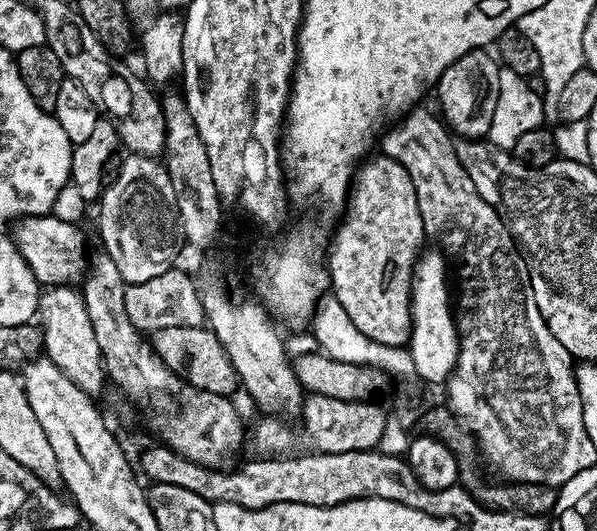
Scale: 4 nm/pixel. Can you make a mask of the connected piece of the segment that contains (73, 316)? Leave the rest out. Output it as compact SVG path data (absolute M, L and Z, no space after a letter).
M74 286L47 287L41 293L38 310L45 355L60 366L60 370L64 370L64 374L68 374L68 378L80 386L80 390L98 394L108 377L102 362L102 351L96 342L96 330L92 330L81 291Z

